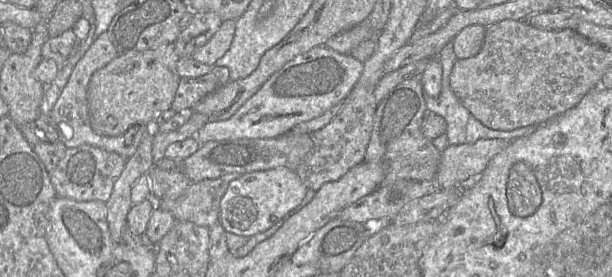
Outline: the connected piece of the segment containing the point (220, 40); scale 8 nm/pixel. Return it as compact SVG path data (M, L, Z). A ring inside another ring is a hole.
M235 20L222 21L218 31L202 47L191 56L195 61L214 66L215 62L223 57L230 48L235 32Z

